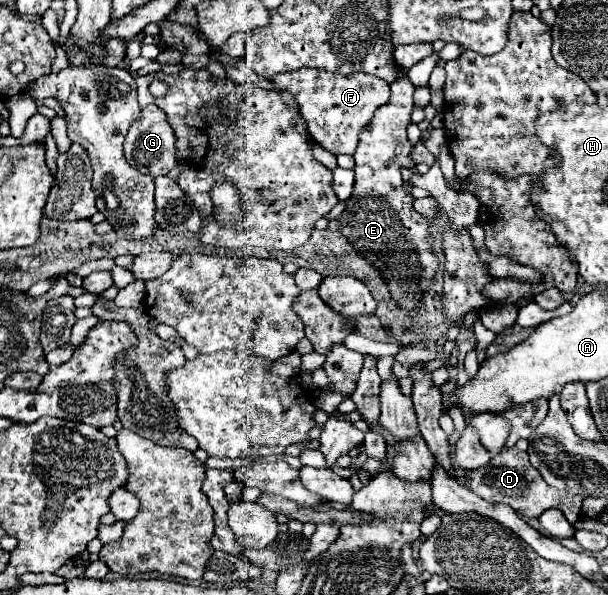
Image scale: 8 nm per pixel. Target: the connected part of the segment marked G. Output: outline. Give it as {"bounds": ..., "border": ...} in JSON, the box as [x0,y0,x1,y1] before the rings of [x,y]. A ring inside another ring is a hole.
{"bounds":[125,105,177,177],"border":[[[147,105],[141,115],[133,121],[127,137],[125,137],[125,159],[131,167],[137,171],[159,177],[167,175],[175,165],[177,165],[177,147],[175,147],[175,133],[163,115],[163,111],[155,105]]]}

